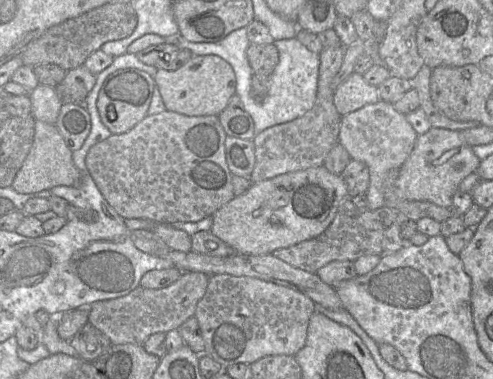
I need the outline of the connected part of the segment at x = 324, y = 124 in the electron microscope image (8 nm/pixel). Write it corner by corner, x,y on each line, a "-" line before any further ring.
344,46
323,47
319,53
319,77
314,106
303,116
290,122
277,124
257,133
252,139
255,146
255,166
251,183
274,178
280,174
319,167
337,143
341,115
333,103
331,82
340,69
345,53

